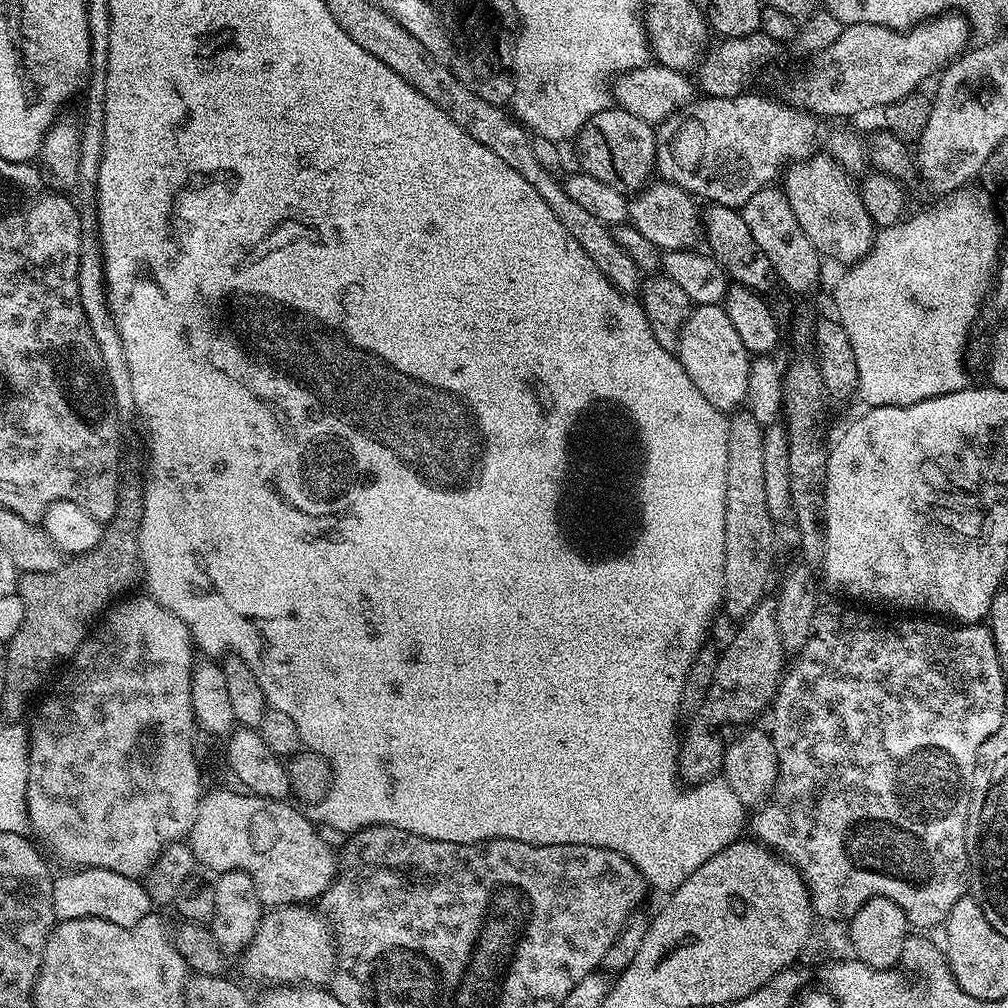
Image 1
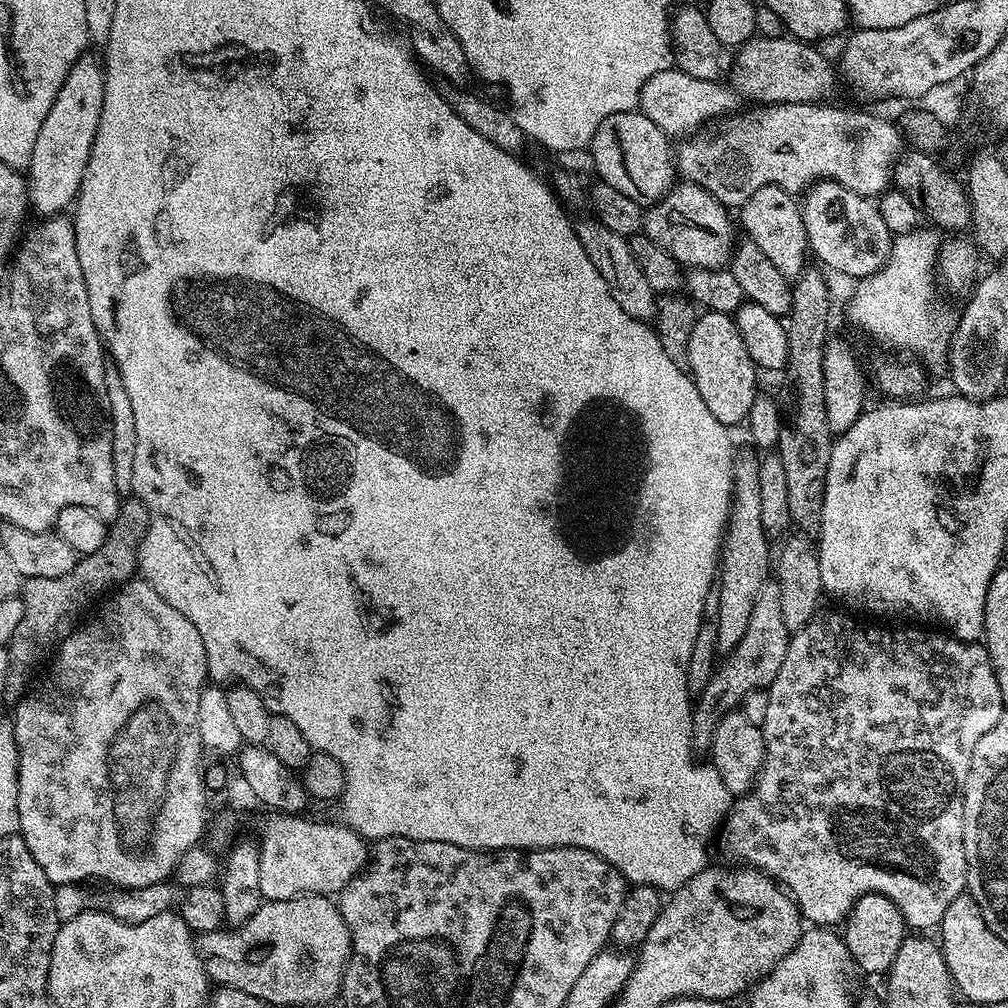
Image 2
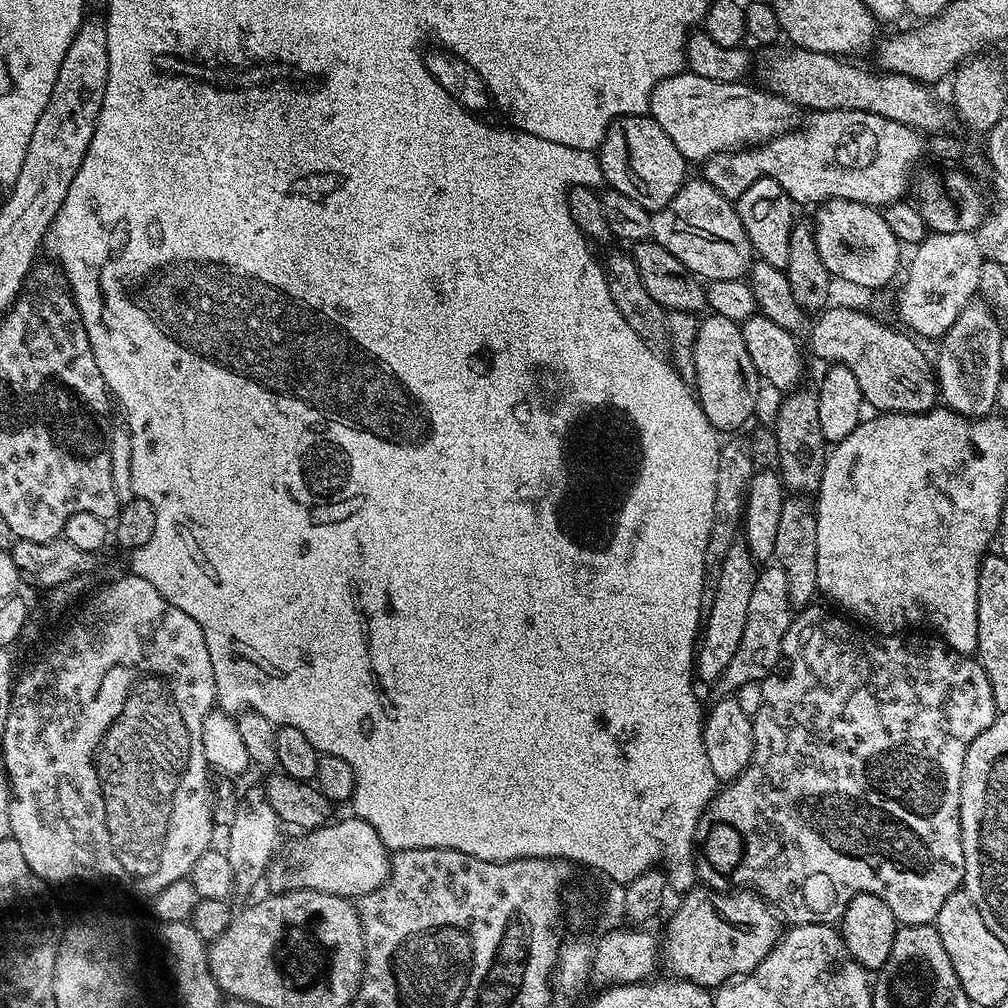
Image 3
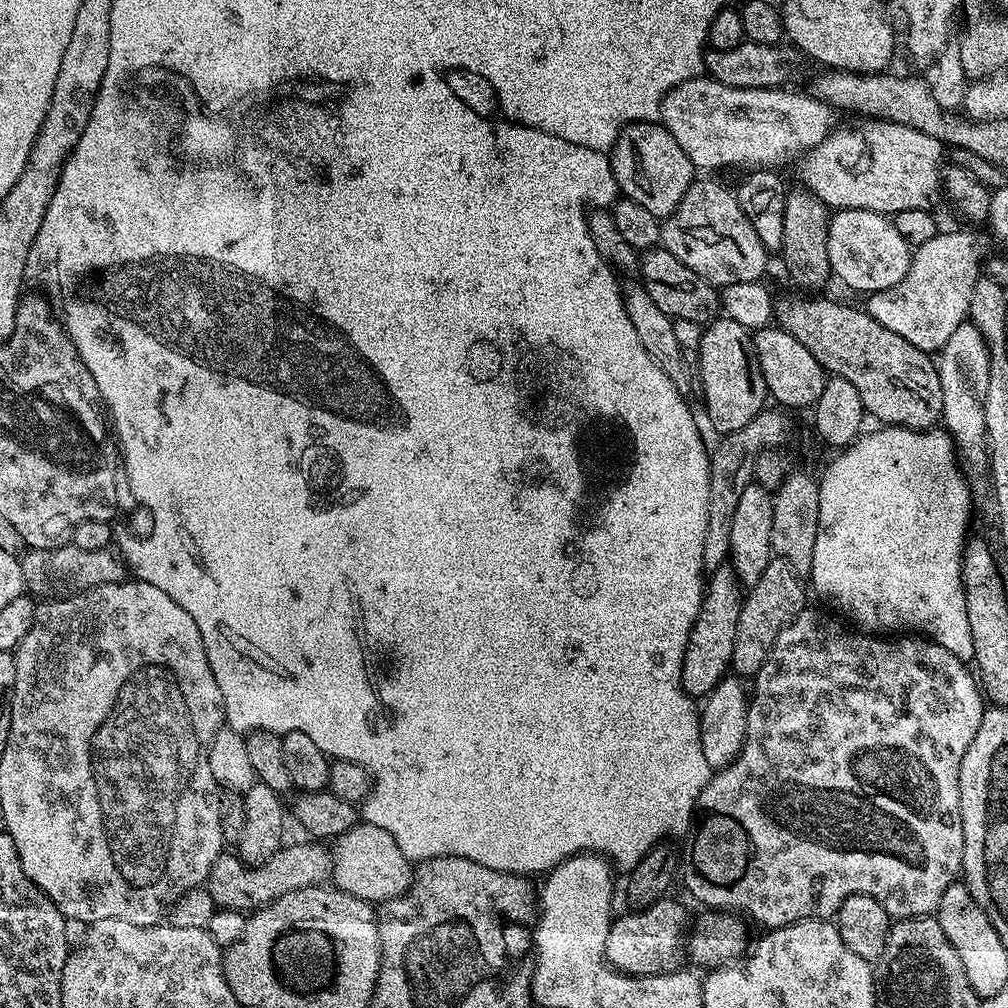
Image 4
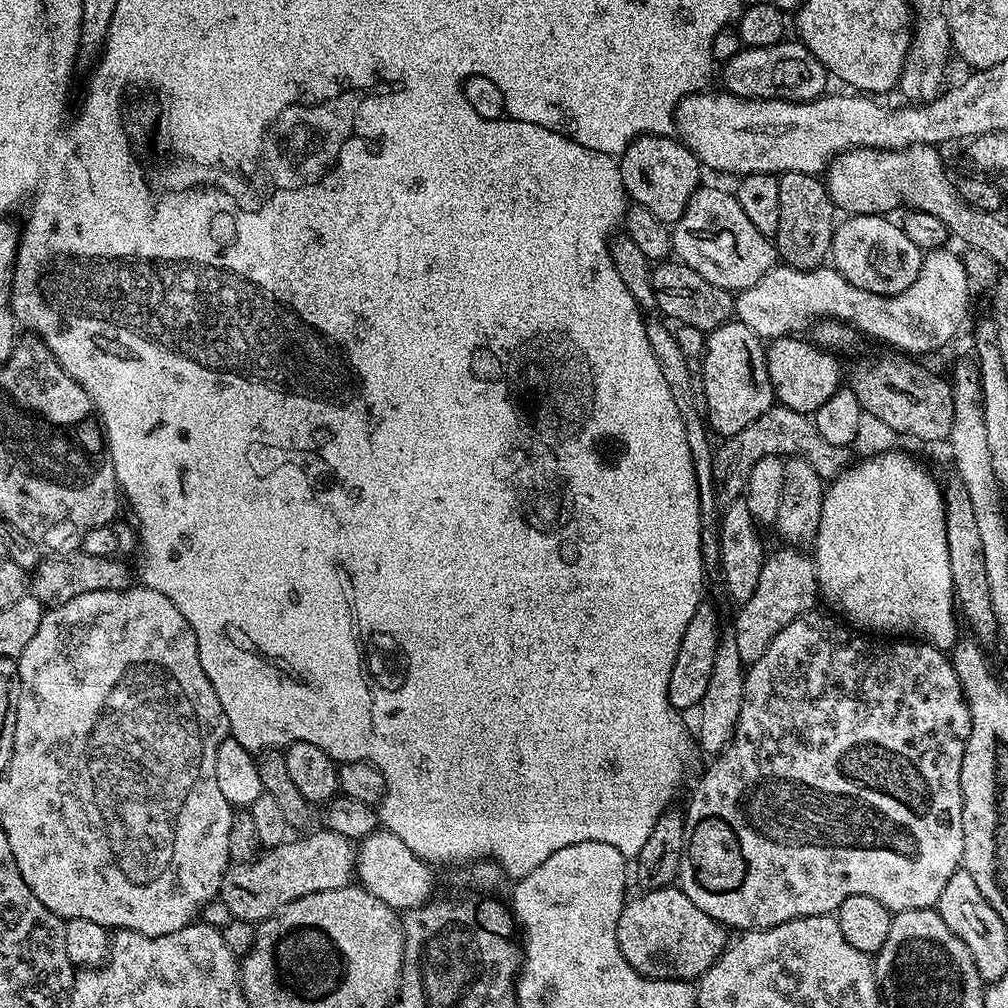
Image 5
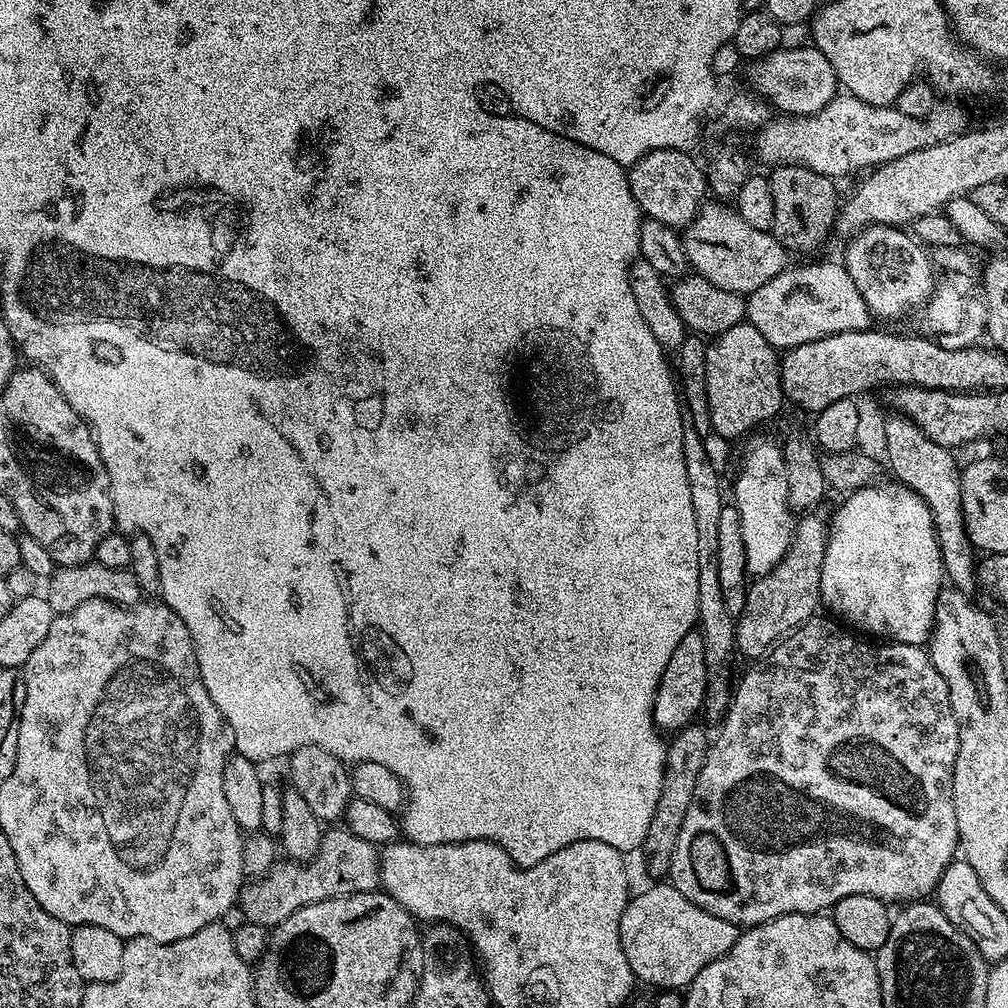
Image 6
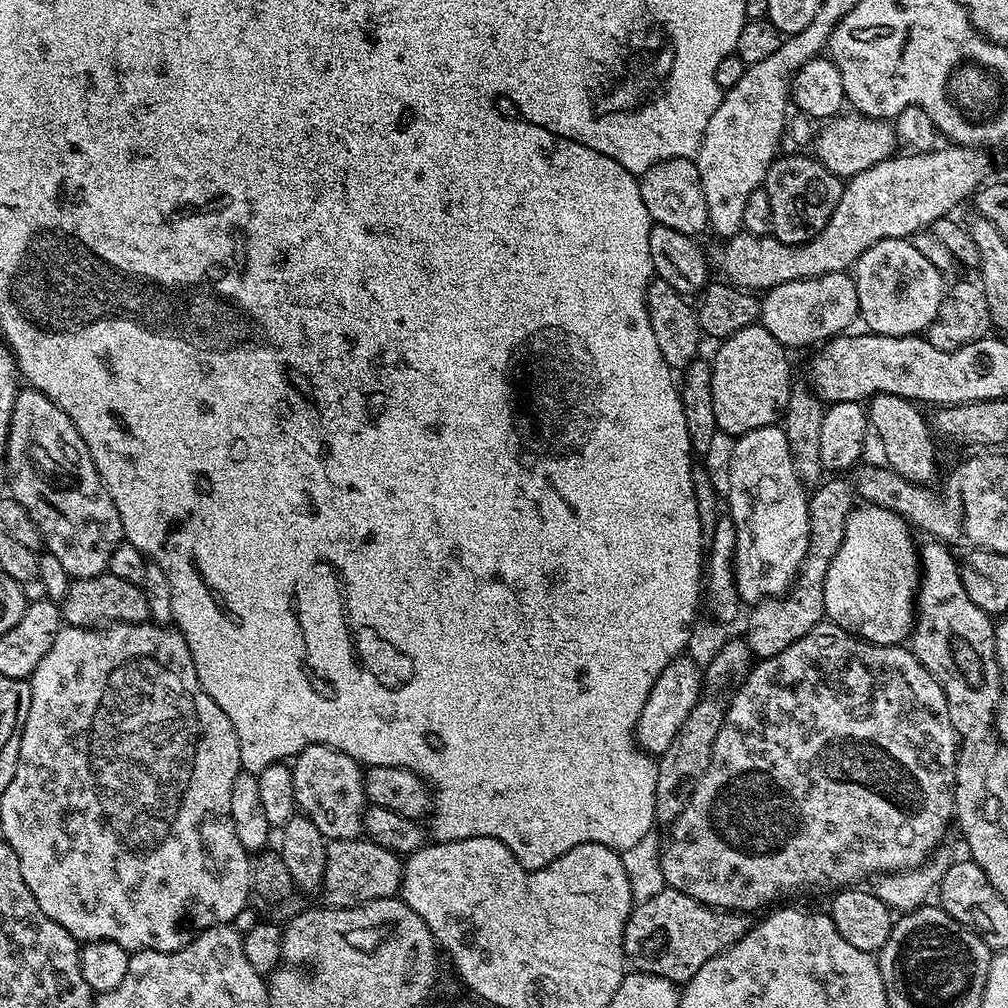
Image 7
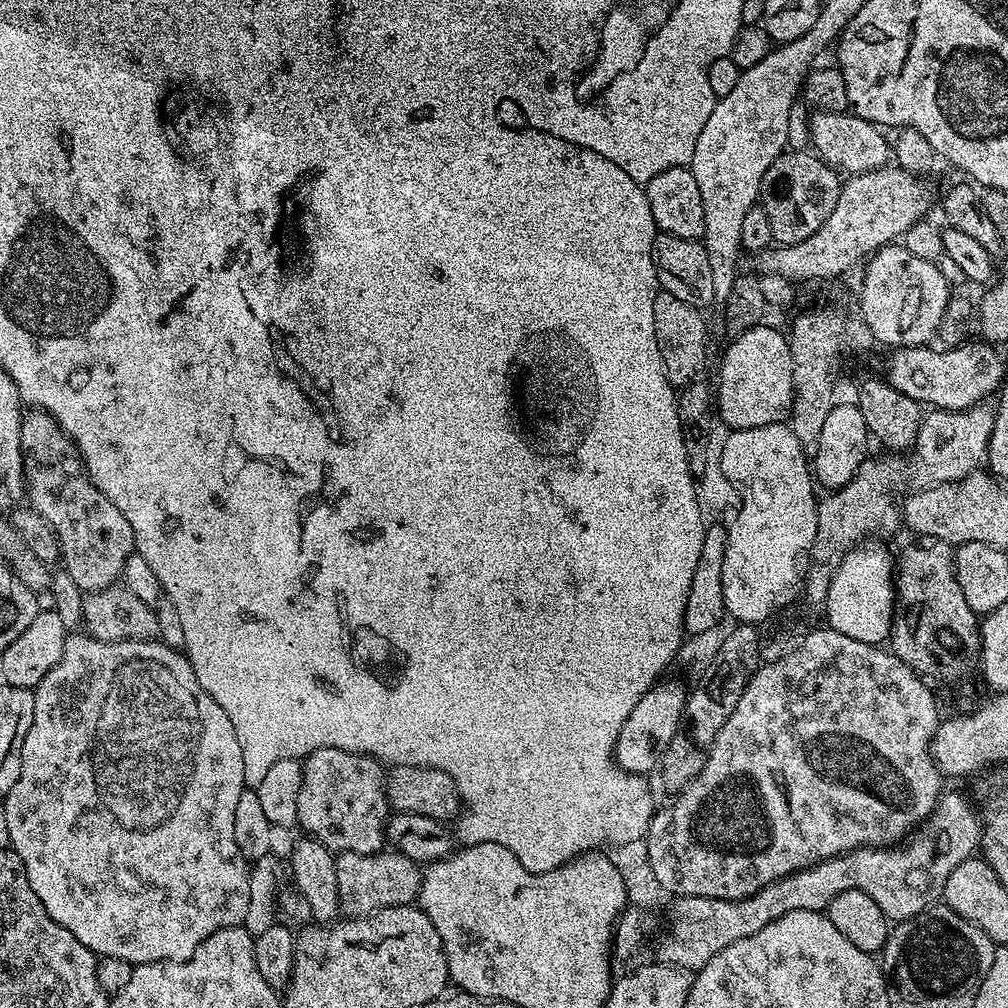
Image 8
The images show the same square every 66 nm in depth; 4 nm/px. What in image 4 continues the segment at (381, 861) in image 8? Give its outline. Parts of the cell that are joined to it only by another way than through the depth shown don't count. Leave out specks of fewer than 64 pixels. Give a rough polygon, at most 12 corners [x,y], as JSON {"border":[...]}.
{"border":[[323,843],[269,860],[220,855],[206,881],[217,909],[251,914],[332,874]]}

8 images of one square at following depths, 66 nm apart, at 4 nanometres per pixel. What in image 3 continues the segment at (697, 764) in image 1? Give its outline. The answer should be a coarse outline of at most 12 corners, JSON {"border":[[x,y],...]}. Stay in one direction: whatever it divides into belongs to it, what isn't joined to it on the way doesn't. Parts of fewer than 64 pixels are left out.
{"border":[[759,573],[716,696],[768,677],[794,619],[786,574]]}

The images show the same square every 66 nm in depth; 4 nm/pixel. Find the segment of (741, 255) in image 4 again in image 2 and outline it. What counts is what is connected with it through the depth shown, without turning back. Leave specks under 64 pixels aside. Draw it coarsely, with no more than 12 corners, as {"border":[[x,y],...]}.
{"border":[[680,182],[645,211],[642,232],[689,269],[731,261],[734,220]]}

